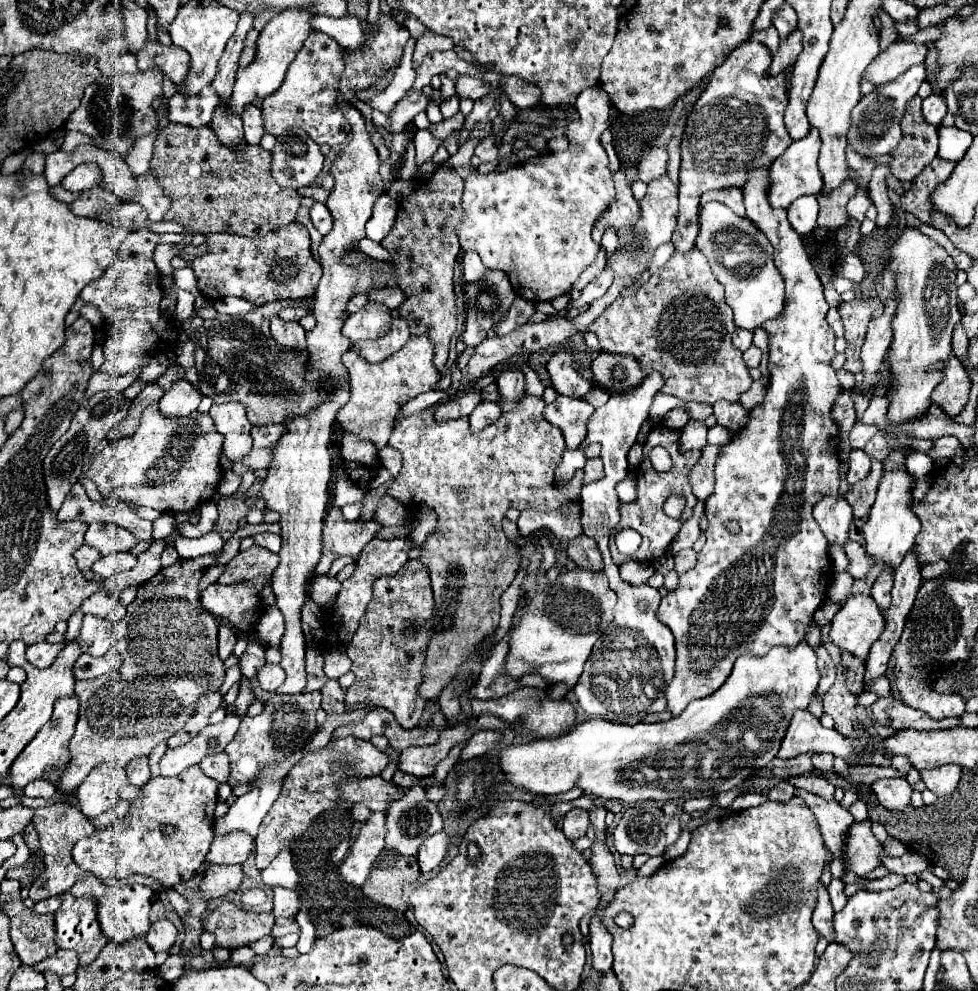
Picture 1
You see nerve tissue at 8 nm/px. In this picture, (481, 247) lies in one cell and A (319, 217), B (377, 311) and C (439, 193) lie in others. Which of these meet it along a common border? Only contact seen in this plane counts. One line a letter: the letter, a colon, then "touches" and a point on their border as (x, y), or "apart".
A: apart
B: apart
C: touches (463, 215)

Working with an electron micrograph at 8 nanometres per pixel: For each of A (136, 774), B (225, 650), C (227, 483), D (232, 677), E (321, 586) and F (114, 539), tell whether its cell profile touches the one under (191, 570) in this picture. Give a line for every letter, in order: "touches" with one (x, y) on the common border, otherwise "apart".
A: touches (138, 757)
B: touches (217, 643)
C: apart
D: touches (222, 681)
E: apart
F: apart

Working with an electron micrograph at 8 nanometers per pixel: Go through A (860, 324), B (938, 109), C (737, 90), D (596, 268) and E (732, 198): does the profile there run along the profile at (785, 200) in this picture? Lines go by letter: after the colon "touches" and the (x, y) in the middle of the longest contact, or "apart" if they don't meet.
A: apart
B: apart
C: touches (781, 154)
D: apart
E: apart

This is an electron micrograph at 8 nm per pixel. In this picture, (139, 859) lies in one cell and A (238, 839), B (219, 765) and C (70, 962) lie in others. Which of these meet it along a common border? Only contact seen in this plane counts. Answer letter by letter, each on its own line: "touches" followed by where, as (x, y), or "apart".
A: touches (208, 849)
B: touches (207, 774)
C: apart

